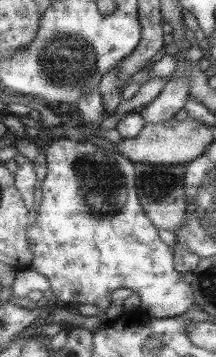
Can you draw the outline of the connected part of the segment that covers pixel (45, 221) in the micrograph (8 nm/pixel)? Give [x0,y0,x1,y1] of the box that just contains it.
[27,137,194,319]

